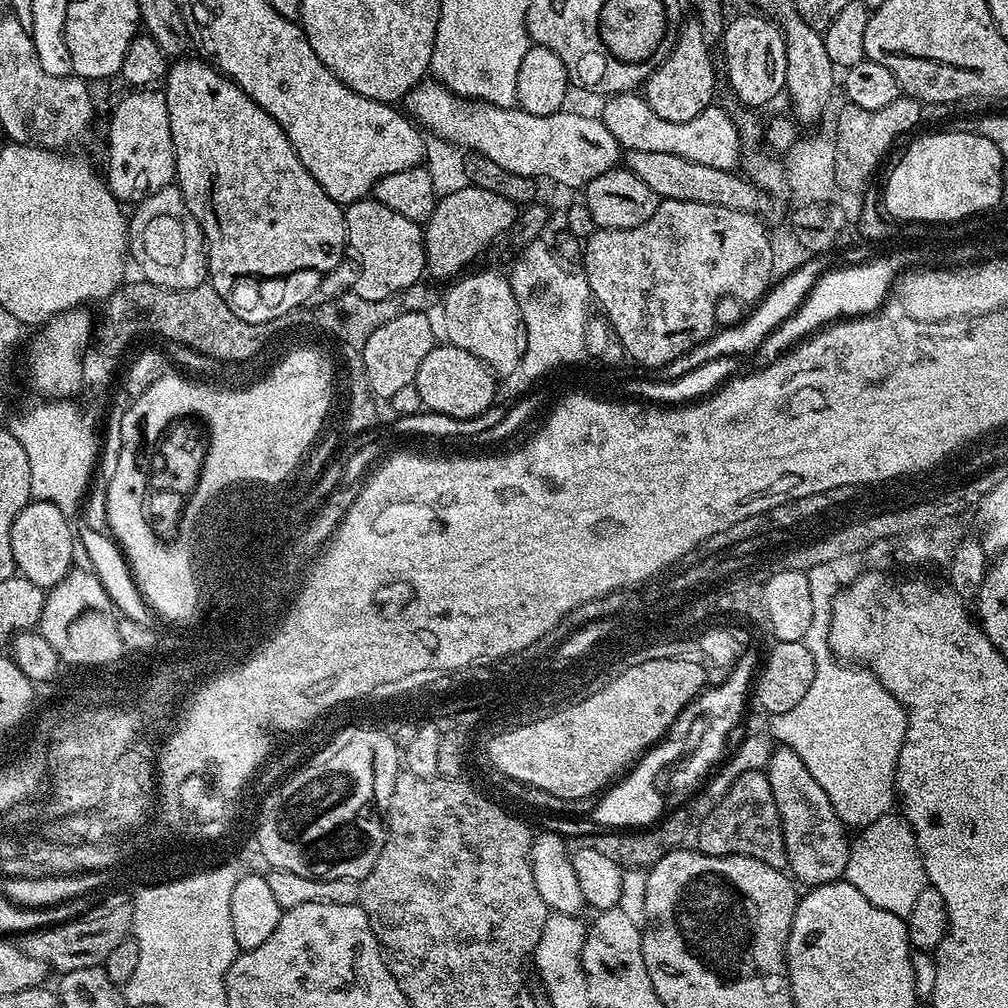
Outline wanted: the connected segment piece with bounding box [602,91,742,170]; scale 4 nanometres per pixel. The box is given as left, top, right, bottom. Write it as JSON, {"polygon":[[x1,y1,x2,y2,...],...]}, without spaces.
{"polygon":[[635,91,617,92,609,95,604,104,602,119,606,130,614,134,621,149,658,150,658,154,678,154,678,158,690,158,690,162,702,162,702,166,735,169,741,163,742,137,736,127,736,121,728,116,719,106,707,108,698,118,690,118,690,122,666,122,666,118,658,118,654,110,645,102,643,95]]}

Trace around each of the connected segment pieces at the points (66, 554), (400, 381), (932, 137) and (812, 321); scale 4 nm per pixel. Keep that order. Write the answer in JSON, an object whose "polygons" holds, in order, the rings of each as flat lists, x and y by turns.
{"polygons":[[[32,500,14,518,14,526,10,534,10,546,14,550,14,562,19,575,25,576,30,582,34,582,39,588,45,590,54,587,74,567,76,554,78,556,78,544,74,539,69,517,45,500]],[[426,312,402,314,401,317,394,318,393,321,388,321,368,333,368,337,362,345,367,391,369,388,376,396,390,398,394,394,398,394,398,390,402,390,402,386,415,381,418,366,422,366,422,358,426,358,426,354,430,354,430,350,435,348,438,343,436,332,432,329,432,318]],[[945,130,945,132,932,132,929,136,920,136,904,152,904,157,892,168,892,173,888,176,888,181,884,184,884,194,882,193,882,208,889,217,897,216,900,220,938,220,944,222,948,218,960,217,960,212,973,212,973,210,986,210,986,205,992,206,998,202,1003,188,1003,162,1002,154,990,138,979,136,976,132,954,132]],[[874,258,872,262,866,260,850,267,825,272,815,283,798,311,767,336,760,349,757,349,757,358,764,360,762,362,777,360,786,351,796,346,792,336,800,336,800,332,807,332,808,328,815,328,816,324,828,325,839,321,842,312,867,311,868,308,860,308,860,304,856,304,856,300,860,300,860,284,864,284,864,288,872,288,872,296,876,296,876,292,880,292,880,288,884,288,886,283,888,283,888,264,884,264,880,258]]]}

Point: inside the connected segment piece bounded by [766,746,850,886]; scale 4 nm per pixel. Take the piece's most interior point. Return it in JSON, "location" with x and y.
{"location":[817,847]}

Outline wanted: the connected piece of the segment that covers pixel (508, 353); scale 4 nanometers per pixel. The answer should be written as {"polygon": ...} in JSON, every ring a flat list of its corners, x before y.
{"polygon":[[500,272,468,275,461,275,455,281,457,284,442,296,447,343,474,354,474,358,492,369,497,377,504,378,519,369,526,350,526,330,514,298,511,279]]}

